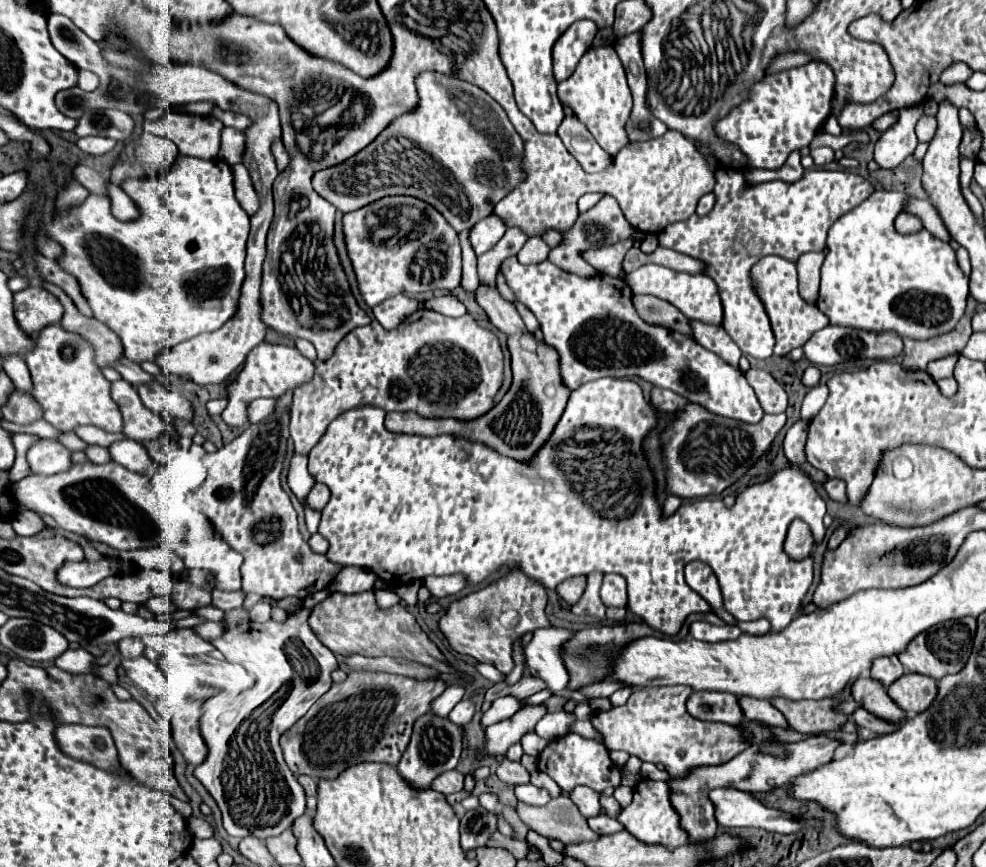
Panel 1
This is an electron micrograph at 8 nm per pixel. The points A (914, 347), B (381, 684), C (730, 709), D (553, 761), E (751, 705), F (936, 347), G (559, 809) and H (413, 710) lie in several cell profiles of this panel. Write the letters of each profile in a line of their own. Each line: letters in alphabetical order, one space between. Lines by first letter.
A F
B H
C
D
E
G

